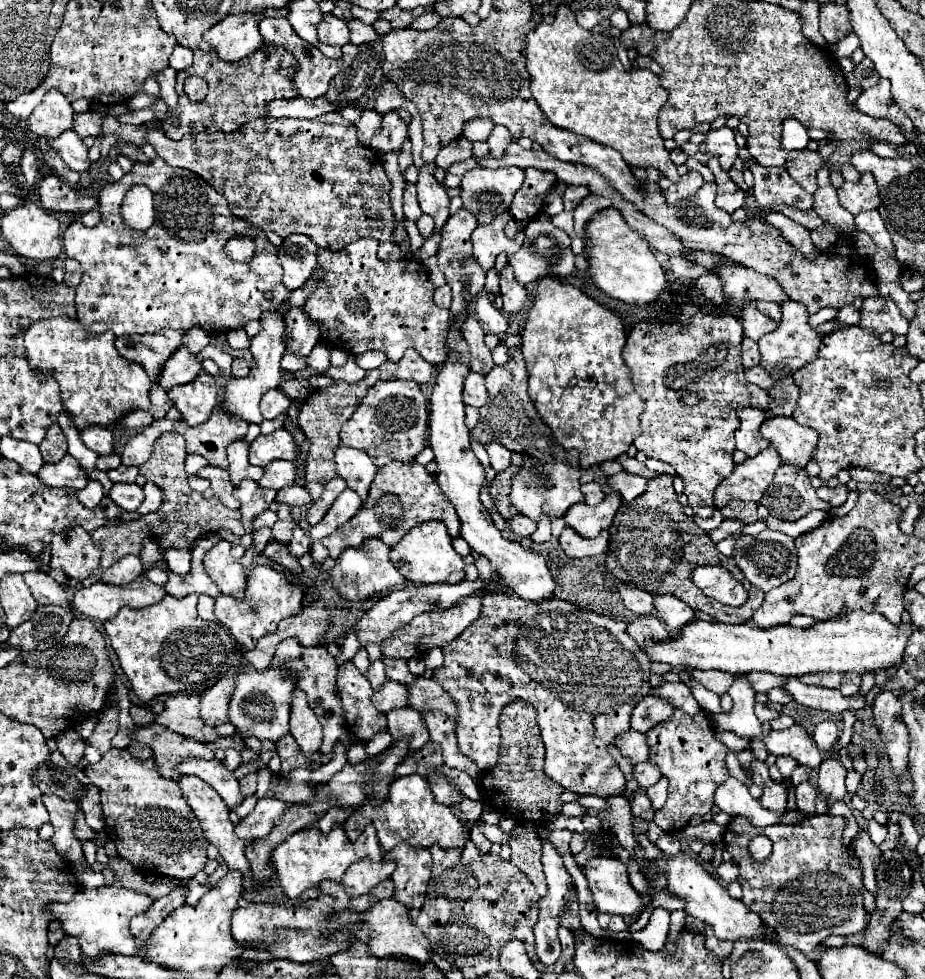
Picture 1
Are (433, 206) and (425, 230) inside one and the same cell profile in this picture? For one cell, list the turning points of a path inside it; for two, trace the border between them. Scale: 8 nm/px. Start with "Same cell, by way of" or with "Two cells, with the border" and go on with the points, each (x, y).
Two cells, with the border (423, 213), (427, 214), (428, 216), (431, 216), (434, 219), (435, 226), (433, 234)

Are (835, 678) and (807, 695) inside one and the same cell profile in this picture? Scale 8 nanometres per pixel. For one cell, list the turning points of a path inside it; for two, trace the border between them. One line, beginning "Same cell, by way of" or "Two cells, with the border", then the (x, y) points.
Two cells, with the border (798, 677), (799, 680), (801, 680), (804, 684), (807, 685), (828, 687), (831, 690), (840, 689)

